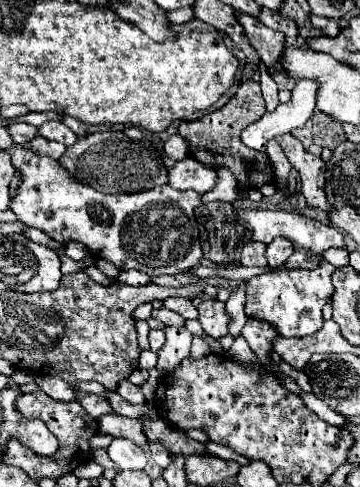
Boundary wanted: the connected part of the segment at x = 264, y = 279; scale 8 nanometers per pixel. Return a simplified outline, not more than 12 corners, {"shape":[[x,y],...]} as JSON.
{"shape":[[334,265],[280,269],[246,285],[246,315],[282,337],[324,325]]}

